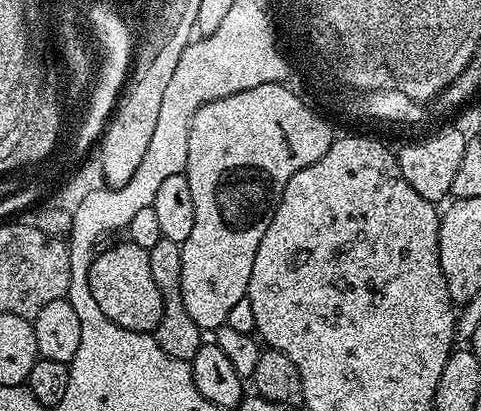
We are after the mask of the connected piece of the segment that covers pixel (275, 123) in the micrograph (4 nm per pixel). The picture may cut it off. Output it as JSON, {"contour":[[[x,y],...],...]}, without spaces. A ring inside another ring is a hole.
{"contour":[[[287,83],[259,84],[250,90],[242,90],[238,94],[230,94],[226,98],[218,98],[214,102],[206,102],[194,114],[190,122],[190,138],[186,142],[186,166],[184,175],[190,182],[190,194],[194,197],[194,226],[190,230],[190,238],[180,245],[182,250],[182,306],[186,306],[186,314],[194,318],[201,330],[215,330],[227,324],[230,309],[238,301],[245,299],[250,286],[250,270],[254,270],[254,254],[258,254],[258,242],[262,242],[262,234],[266,234],[266,226],[270,226],[270,218],[274,218],[274,210],[278,210],[282,190],[286,190],[286,182],[298,174],[306,166],[318,162],[326,150],[330,150],[334,133],[332,128],[315,112],[317,110],[306,99],[297,96]]]}

